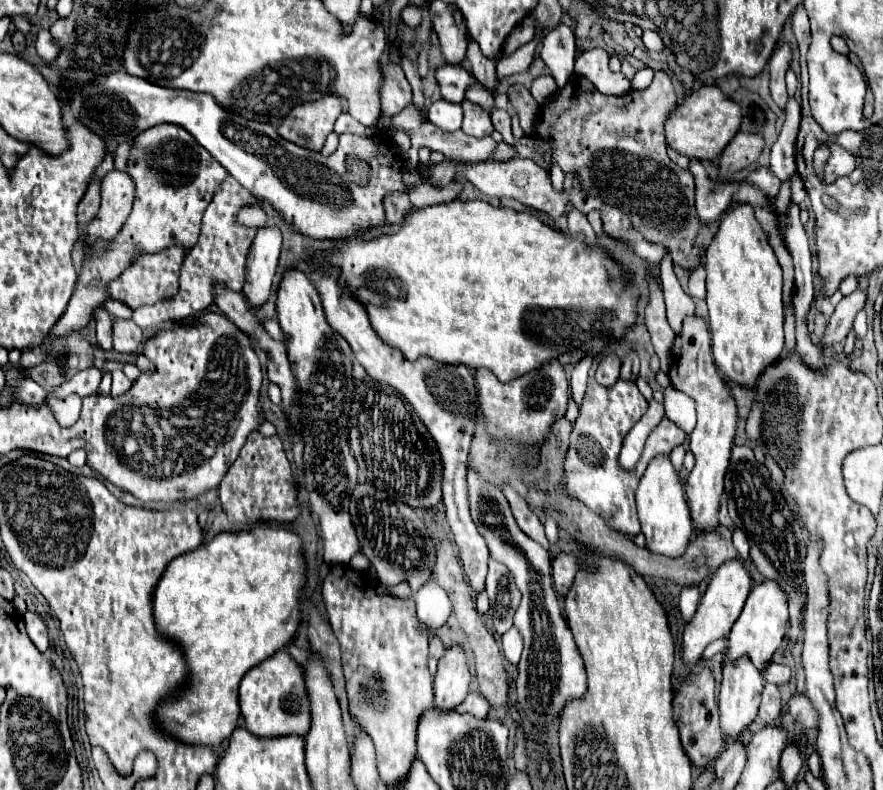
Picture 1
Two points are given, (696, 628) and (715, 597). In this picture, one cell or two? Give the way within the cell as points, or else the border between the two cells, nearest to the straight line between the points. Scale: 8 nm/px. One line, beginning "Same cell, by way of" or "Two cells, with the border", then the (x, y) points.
Same cell, by way of (712, 614)

